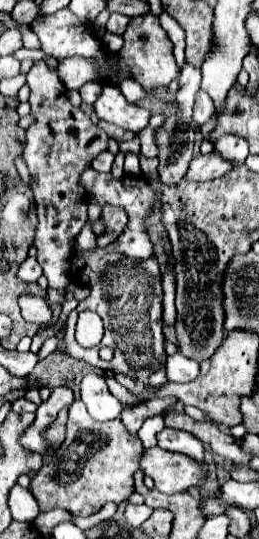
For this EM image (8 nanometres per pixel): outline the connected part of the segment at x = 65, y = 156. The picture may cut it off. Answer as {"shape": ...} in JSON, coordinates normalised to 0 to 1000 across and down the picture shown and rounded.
{"shape":[[[139,111],[100,141],[116,160],[116,197],[139,212],[139,226],[100,245],[93,301],[116,315],[124,360],[147,386],[147,427],[131,456],[147,460],[139,482],[185,516],[185,527],[247,545],[263,531],[270,497],[270,445],[301,438],[317,416],[332,412],[340,367],[324,349],[301,341],[301,327],[347,308],[347,301],[417,271],[417,252],[309,204],[270,197],[255,167],[216,134],[185,130],[162,111]]]}

